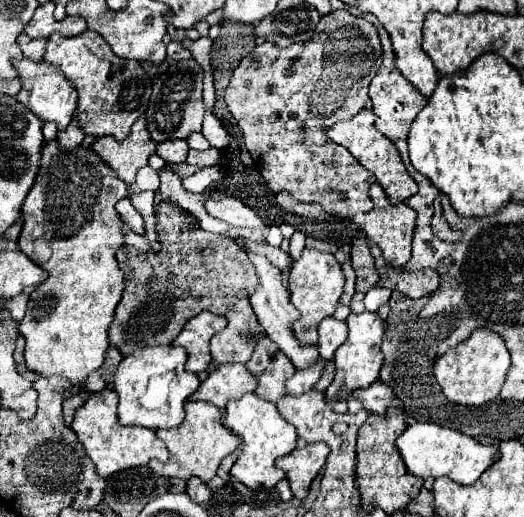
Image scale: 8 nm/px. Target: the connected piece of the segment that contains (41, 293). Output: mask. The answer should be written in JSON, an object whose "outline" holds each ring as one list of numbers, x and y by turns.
{"outline":[[52,139,42,145,40,155,40,169,22,205,24,225,18,245,36,265,48,271,48,279,30,293,26,315,18,327,20,335,26,339,24,357,28,371,38,373,40,377,62,375,78,385,84,383,86,377,104,361,108,349,108,327,124,291,124,273,116,261,116,251,124,245,124,235,122,219,114,205,120,199,130,197,130,189,90,147,78,145,72,151,64,151,58,145,58,139]]}

